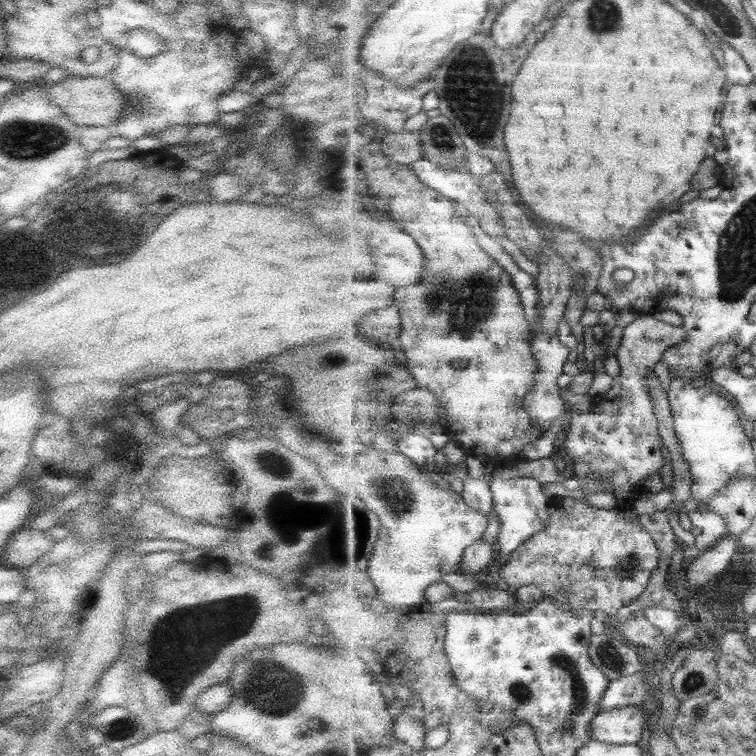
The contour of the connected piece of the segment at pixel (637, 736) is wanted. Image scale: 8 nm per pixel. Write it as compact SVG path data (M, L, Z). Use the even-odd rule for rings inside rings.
M628 706L602 712L591 728L594 740L612 745L636 745L642 740L646 712L641 707Z

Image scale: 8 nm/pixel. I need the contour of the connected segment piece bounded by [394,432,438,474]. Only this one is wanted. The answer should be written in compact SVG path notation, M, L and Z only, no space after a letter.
M420 433L402 434L402 439L394 442L399 447L400 452L408 455L414 462L419 463L428 474L436 473L436 454L438 448L434 446L428 436Z

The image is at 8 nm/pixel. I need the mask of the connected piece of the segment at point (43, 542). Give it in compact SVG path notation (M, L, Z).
M27 525L12 535L4 549L1 562L25 571L32 563L48 554L55 544L56 539L48 531Z

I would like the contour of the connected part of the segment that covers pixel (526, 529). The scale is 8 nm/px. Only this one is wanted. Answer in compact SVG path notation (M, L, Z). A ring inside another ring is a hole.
M516 477L513 479L496 478L492 480L492 490L495 495L495 511L499 517L501 526L500 533L496 539L496 550L500 555L499 559L504 559L502 567L510 561L512 555L530 541L535 534L546 528L551 517L550 497L544 490L544 484L530 477Z

